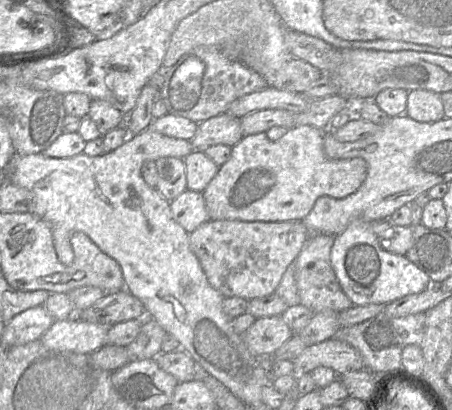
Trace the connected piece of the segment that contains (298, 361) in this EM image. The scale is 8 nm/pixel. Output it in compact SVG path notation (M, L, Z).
M336 338L307 346L292 362L298 373L311 372L319 366L331 368L337 376L364 369L361 354L346 342Z

